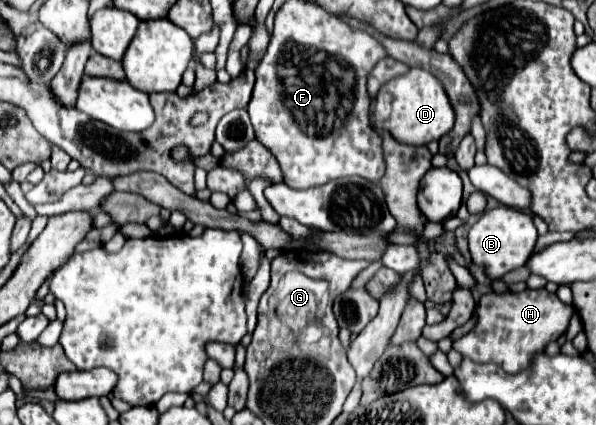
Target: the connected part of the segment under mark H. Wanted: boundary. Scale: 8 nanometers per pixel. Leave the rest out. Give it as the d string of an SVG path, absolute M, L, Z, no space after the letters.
M546 288L524 290L520 294L484 294L476 308L478 326L466 336L454 340L454 348L474 362L496 362L506 372L514 374L528 368L534 352L544 350L552 340L558 340L566 332L574 308L564 304L556 294L550 294Z

